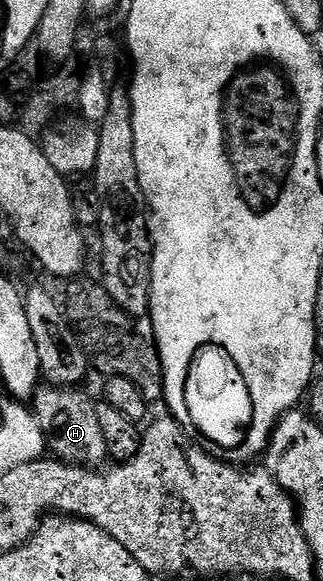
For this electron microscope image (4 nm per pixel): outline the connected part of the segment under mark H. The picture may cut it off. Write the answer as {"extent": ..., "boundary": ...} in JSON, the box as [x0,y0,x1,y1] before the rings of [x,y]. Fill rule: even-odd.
{"extent":[30,386,108,466],"boundary":[[[40,386],[30,400],[30,408],[37,420],[46,422],[46,444],[55,459],[77,466],[100,466],[108,451],[106,438],[102,438],[102,430],[98,427],[97,401],[80,390],[76,386]]]}

